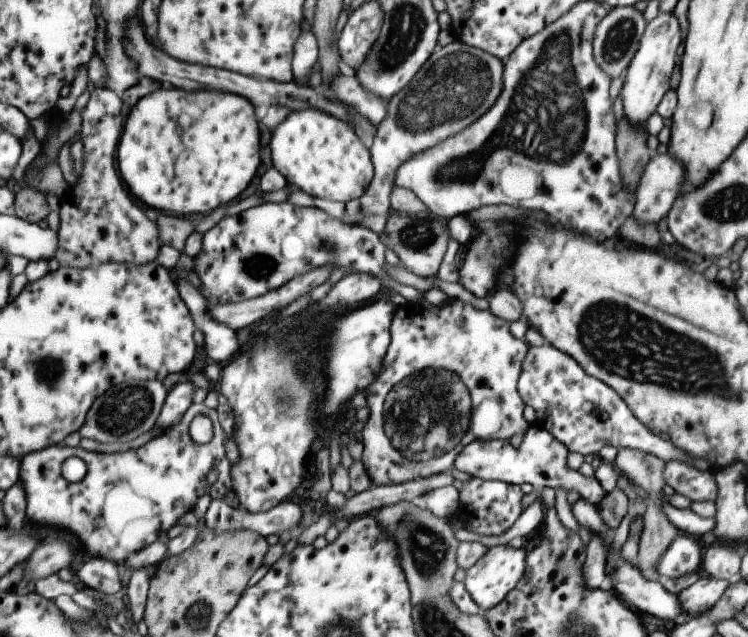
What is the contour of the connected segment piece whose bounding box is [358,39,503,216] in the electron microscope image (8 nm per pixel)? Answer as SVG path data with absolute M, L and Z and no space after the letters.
M456 39L443 47L436 46L411 80L386 103L385 116L376 126L368 148L373 176L358 198L359 213L362 216L388 216L391 212L390 190L394 187L393 174L397 166L481 118L481 114L487 112L501 94L501 74L501 60L481 49L461 44Z

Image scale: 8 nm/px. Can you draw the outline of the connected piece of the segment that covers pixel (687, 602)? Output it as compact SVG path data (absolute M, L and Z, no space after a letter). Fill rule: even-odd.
M698 578L691 586L677 594L677 604L685 614L690 614L691 617L700 615L715 604L727 586L729 586L728 580Z

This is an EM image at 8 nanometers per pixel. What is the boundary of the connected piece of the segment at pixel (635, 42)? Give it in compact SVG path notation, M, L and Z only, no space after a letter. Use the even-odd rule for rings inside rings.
M615 7L595 27L593 38L591 38L593 60L609 76L609 80L615 80L617 76L624 74L639 46L644 25L643 15L639 10L633 7Z

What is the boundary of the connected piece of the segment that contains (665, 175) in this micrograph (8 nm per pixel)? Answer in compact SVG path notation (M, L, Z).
M656 154L647 161L635 191L631 218L639 224L665 218L673 200L685 184L685 168L669 154Z

